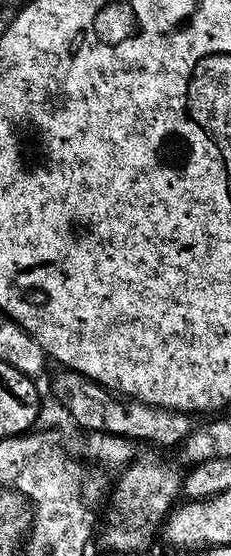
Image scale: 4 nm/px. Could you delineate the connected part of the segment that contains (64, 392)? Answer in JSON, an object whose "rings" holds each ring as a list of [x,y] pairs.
{"rings":[[[59,371],[51,389],[67,408],[67,413],[88,434],[106,433],[108,437],[125,437],[129,441],[156,441],[159,445],[180,444],[193,431],[192,414],[175,413],[171,409],[155,409],[144,401],[120,399],[110,389],[74,371]]]}

